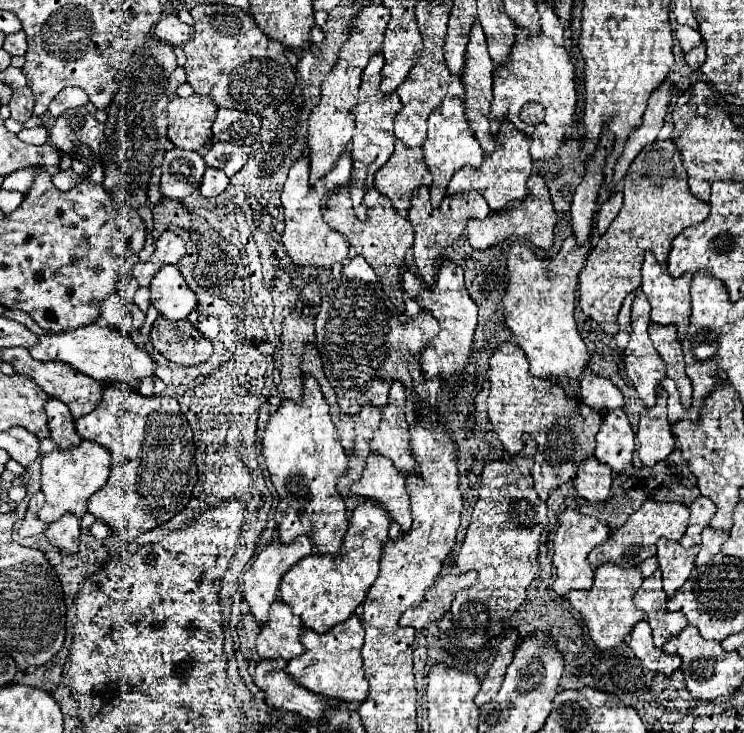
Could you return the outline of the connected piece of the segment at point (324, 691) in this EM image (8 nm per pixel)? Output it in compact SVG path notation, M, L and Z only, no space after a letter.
M351 615L351 619L347 619L345 623L339 623L325 635L319 635L311 629L303 629L299 639L307 647L307 651L291 659L287 665L287 673L293 675L297 683L301 683L305 689L313 693L319 693L337 701L363 703L367 699L369 685L363 675L363 663L361 663L361 647L365 639L365 629L357 615Z

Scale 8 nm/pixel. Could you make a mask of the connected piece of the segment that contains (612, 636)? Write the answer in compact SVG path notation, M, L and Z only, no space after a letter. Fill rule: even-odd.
M607 563L599 569L595 569L595 583L591 591L571 591L569 601L573 609L577 609L589 627L589 637L599 649L613 649L617 647L625 635L633 631L633 627L645 617L635 605L633 605L633 595L641 587L643 577L637 567L623 569L615 567L613 563Z

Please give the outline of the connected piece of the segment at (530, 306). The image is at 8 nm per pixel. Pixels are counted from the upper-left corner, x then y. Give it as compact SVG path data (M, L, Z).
M575 235L567 237L561 245L561 249L555 255L545 255L539 249L533 249L529 245L513 243L509 253L507 253L507 267L509 267L509 287L503 295L503 305L505 305L505 321L509 329L513 331L517 345L525 351L531 367L533 377L541 379L581 379L581 373L587 369L591 361L591 353L581 339L573 313L575 313L575 287L577 287L577 275L585 265L585 259L589 255L589 245L579 247L575 241Z

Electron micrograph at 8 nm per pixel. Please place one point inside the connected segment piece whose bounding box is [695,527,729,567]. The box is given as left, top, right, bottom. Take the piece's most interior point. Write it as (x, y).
(712, 540)

